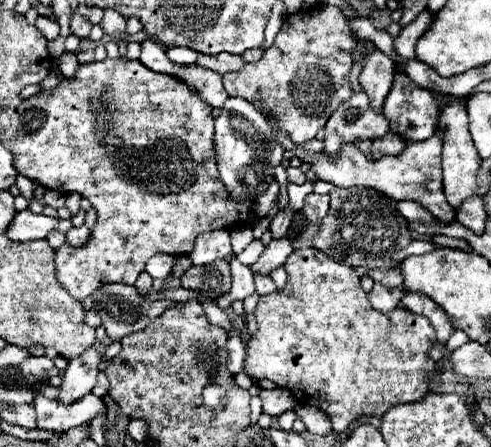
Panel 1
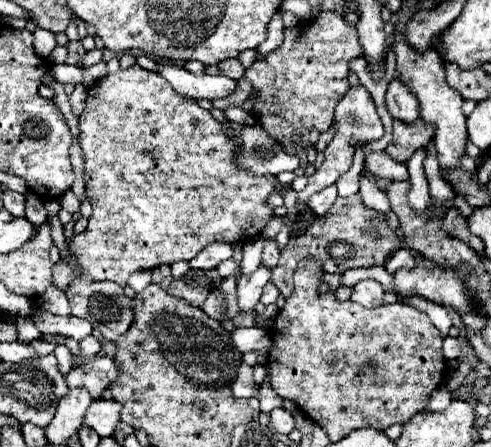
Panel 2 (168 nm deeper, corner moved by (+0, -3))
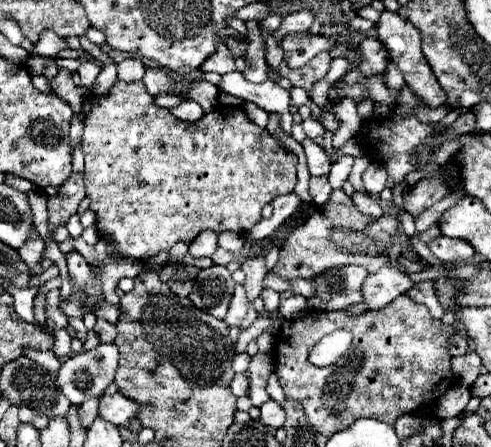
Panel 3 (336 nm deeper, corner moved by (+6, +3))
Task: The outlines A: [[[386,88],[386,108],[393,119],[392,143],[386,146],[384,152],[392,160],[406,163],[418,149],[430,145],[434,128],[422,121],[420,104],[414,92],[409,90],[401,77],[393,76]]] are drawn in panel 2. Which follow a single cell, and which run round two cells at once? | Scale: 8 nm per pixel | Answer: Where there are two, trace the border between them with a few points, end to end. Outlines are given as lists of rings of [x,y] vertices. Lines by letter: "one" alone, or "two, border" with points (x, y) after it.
A: two, border (420, 119), (412, 123), (405, 123), (397, 119), (393, 120)

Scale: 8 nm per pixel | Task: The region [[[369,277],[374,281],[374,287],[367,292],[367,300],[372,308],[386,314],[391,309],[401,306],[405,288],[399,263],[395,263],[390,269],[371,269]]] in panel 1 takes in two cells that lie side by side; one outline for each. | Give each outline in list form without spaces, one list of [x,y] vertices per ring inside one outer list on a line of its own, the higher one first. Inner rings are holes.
[[[395,263],[393,268],[378,270],[371,269],[369,271],[369,277],[374,282],[381,282],[389,287],[401,287],[403,286],[403,274],[399,266],[399,263]]]
[[[374,282],[373,286],[371,291],[367,292],[367,300],[372,308],[386,314],[391,309],[401,306],[401,299],[405,291],[403,286],[389,287],[381,282]]]

